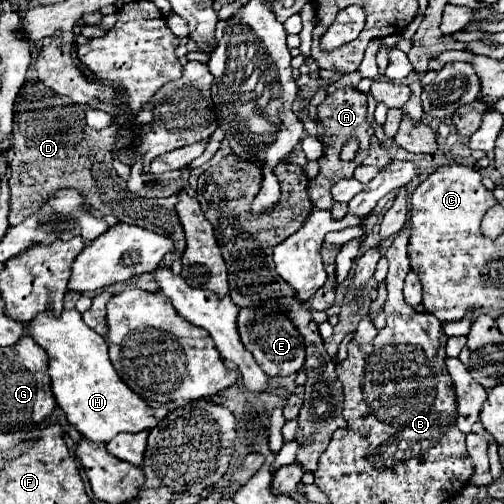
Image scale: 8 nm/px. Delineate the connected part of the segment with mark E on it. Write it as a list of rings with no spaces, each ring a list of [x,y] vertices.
[[[243,308],[237,316],[237,330],[243,346],[253,354],[267,376],[291,376],[305,364],[305,344],[297,326],[287,318],[277,320],[277,316],[281,314],[265,308]]]

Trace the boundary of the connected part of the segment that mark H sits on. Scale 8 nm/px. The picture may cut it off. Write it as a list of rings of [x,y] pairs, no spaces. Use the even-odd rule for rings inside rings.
[[[63,310],[61,318],[53,312],[39,314],[27,326],[31,338],[49,354],[49,376],[57,404],[67,414],[67,420],[91,442],[107,444],[119,432],[143,432],[157,426],[153,408],[141,400],[115,372],[107,342],[101,334],[89,328],[77,310]]]

